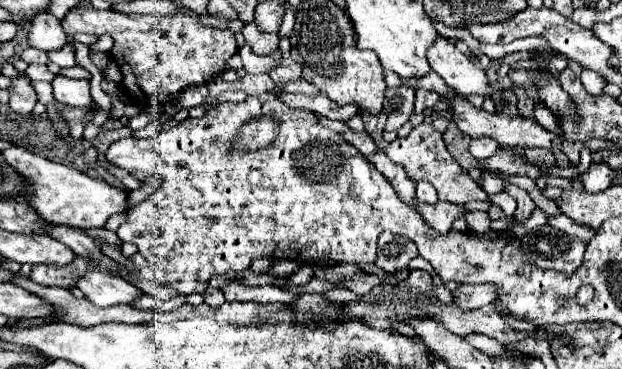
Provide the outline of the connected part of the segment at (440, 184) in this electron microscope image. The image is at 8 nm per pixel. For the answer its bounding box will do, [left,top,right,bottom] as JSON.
[385,123,487,205]

